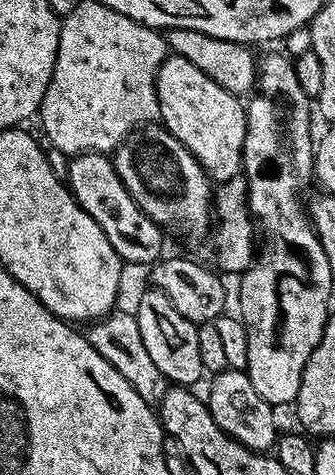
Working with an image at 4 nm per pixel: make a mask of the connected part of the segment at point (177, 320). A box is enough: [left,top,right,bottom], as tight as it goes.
[135,287,205,387]

